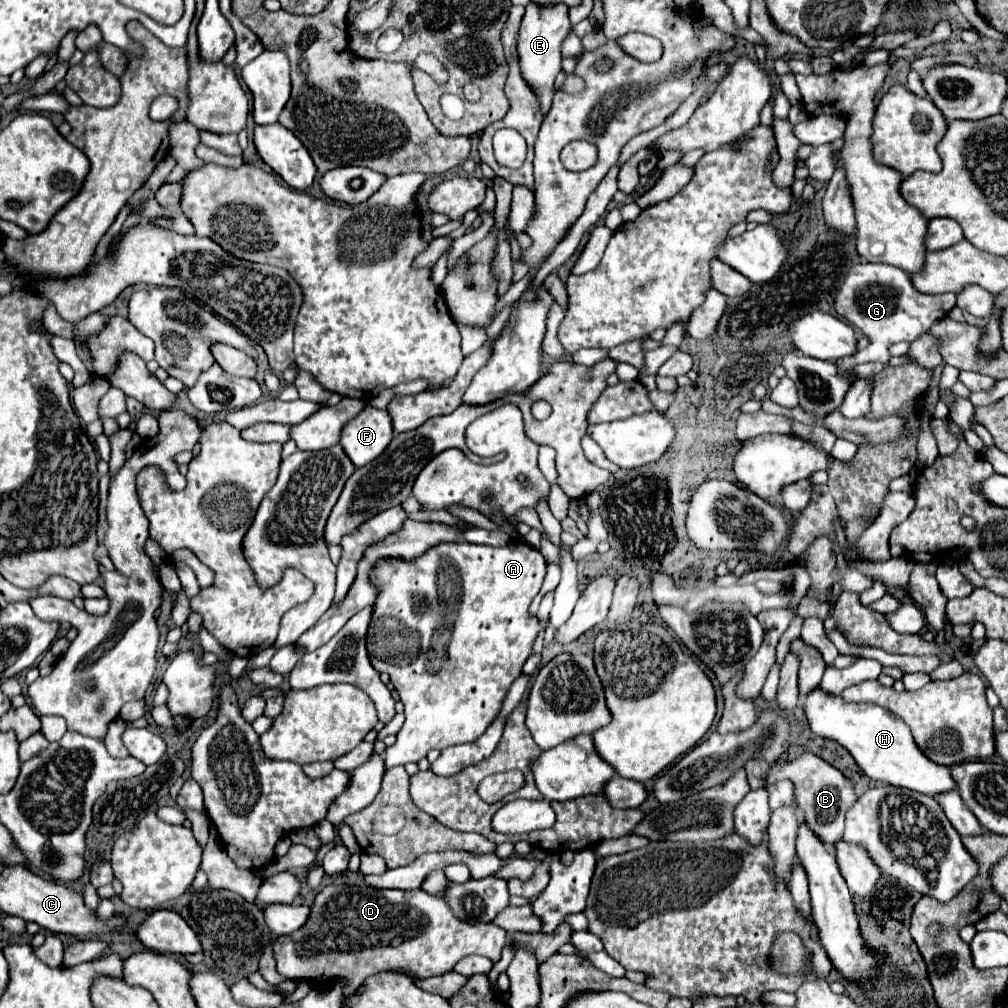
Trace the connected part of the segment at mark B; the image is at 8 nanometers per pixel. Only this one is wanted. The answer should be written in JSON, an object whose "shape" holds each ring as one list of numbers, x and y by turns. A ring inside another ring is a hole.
{"shape":[[804,753,796,757,792,763,786,761,782,767,772,767,772,771,768,773,768,783,780,781,780,779,790,779,796,785,796,801,798,801,798,807,804,811,804,819,808,827,824,843,838,841,844,831,846,811,850,809,850,803,858,799,854,791,854,783,848,777,844,777,842,771,838,771,836,767,832,767,830,763,826,763,814,753]]}

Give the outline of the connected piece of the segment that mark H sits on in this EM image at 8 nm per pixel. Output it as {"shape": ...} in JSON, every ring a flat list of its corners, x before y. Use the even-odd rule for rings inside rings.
{"shape":[[816,687,810,691,810,695,804,697,802,709,812,733,842,745,870,779,926,795,954,789,950,769,936,765,926,755,922,755,912,739,908,725,884,707,872,703,846,703,842,695,830,695,822,687]]}

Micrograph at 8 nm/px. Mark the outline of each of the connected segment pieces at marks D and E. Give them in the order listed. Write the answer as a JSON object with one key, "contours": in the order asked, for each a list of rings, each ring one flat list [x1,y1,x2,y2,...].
{"contours":[[[326,885,314,899,310,907,308,921,294,933,276,937,272,943,276,969,286,979,304,979,322,983,328,979,344,977,348,981,344,995,354,993,366,977,392,971,396,967,408,969,414,977,432,977,452,971,454,963,466,955,482,955,490,961,498,961,504,945,508,943,508,933,496,927,494,923,470,925,454,917,450,909,446,909,444,899,432,897,418,891,398,891,398,889,374,889,366,885]],[[530,3,526,7,520,33,518,33,518,57,520,57,520,73,522,79,530,85,534,95,538,95,540,111,546,115,552,107,552,97,554,97,554,79,562,71,560,63,560,43,566,37,570,27,568,21,568,11,564,5,556,5,550,9,542,9,536,3]]]}

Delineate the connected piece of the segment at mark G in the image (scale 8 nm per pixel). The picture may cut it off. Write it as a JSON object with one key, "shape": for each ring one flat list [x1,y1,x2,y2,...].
{"shape":[[858,263,846,275,842,287,834,297,834,309,840,317,844,317,850,325,854,325,862,335,868,337,870,345,850,359,838,359,838,375,842,379,854,379,852,371,862,363,888,363,890,361,890,345,898,341,914,341,920,333,928,331,938,319,944,319,952,307,956,305,956,295,940,293,940,295,924,295,914,289,910,283,910,275,906,271,898,271,898,267,886,267,880,263]]}

